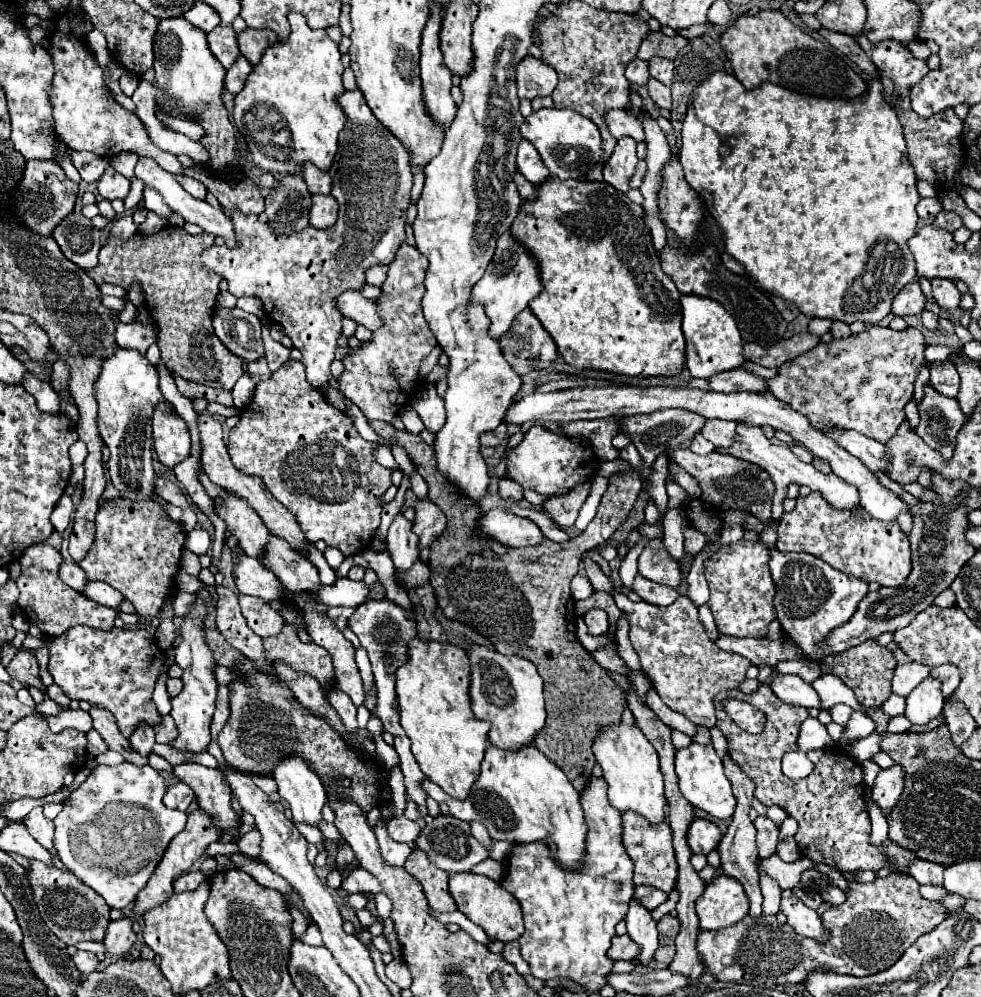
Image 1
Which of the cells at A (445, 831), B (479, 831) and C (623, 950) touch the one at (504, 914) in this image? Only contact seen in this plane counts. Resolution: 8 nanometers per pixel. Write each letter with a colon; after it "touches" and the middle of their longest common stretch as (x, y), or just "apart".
A: touches (460, 872)
B: apart
C: apart

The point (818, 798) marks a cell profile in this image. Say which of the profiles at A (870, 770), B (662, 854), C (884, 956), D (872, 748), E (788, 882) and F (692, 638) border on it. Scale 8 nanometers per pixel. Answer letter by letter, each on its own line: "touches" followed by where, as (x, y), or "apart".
A: touches (863, 776)
B: apart
C: touches (900, 872)
D: touches (854, 758)
E: touches (808, 858)
F: touches (715, 714)

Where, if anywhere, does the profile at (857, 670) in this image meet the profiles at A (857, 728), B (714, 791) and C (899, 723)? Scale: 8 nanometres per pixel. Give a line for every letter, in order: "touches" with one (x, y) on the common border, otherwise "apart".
A: touches (874, 722)
B: apart
C: touches (886, 724)

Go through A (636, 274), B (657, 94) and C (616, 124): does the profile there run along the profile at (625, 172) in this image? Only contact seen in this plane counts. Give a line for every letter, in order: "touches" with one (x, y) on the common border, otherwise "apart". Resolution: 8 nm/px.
A: touches (613, 187)
B: apart
C: touches (628, 136)

